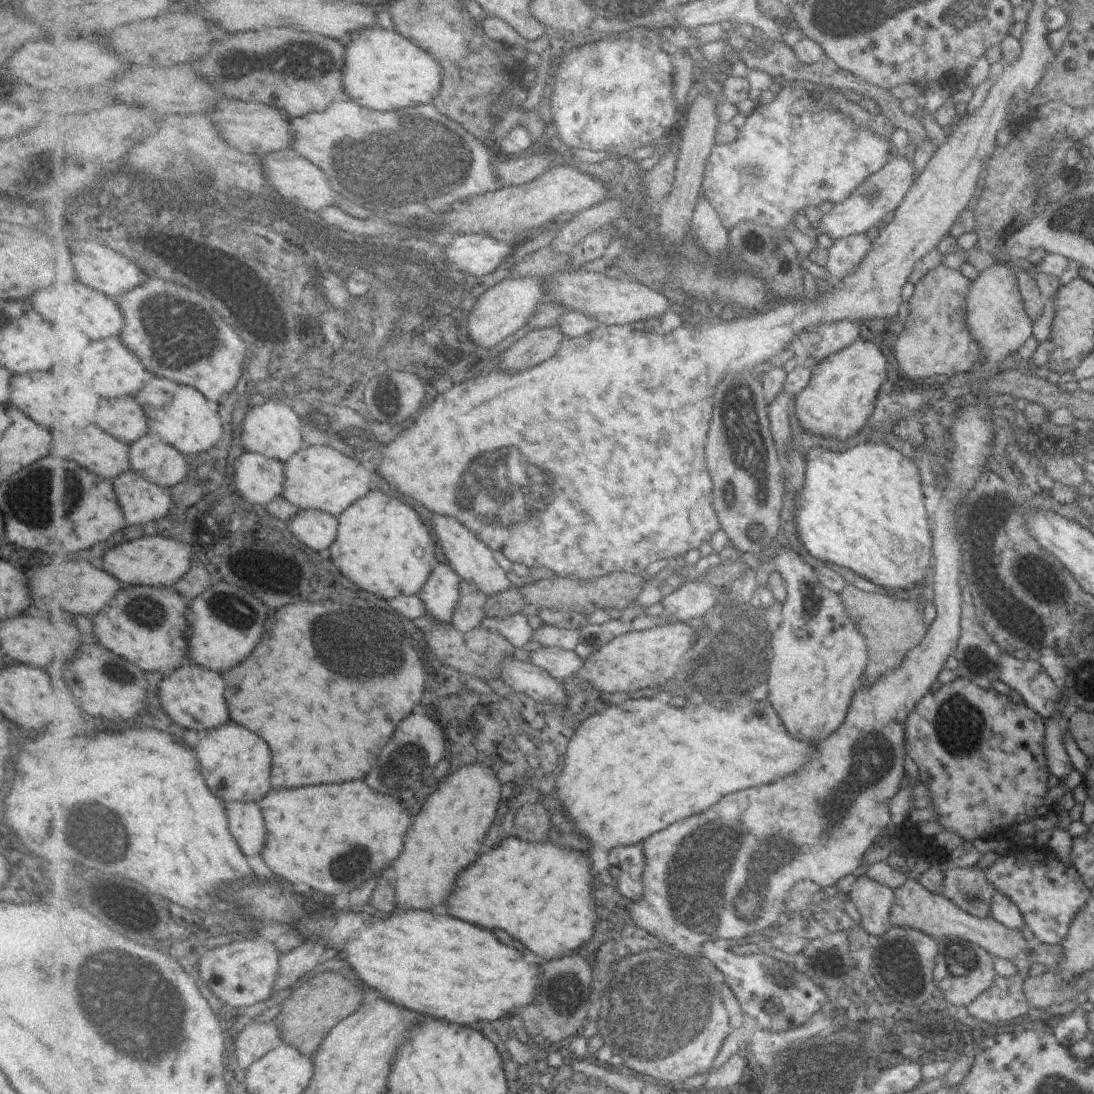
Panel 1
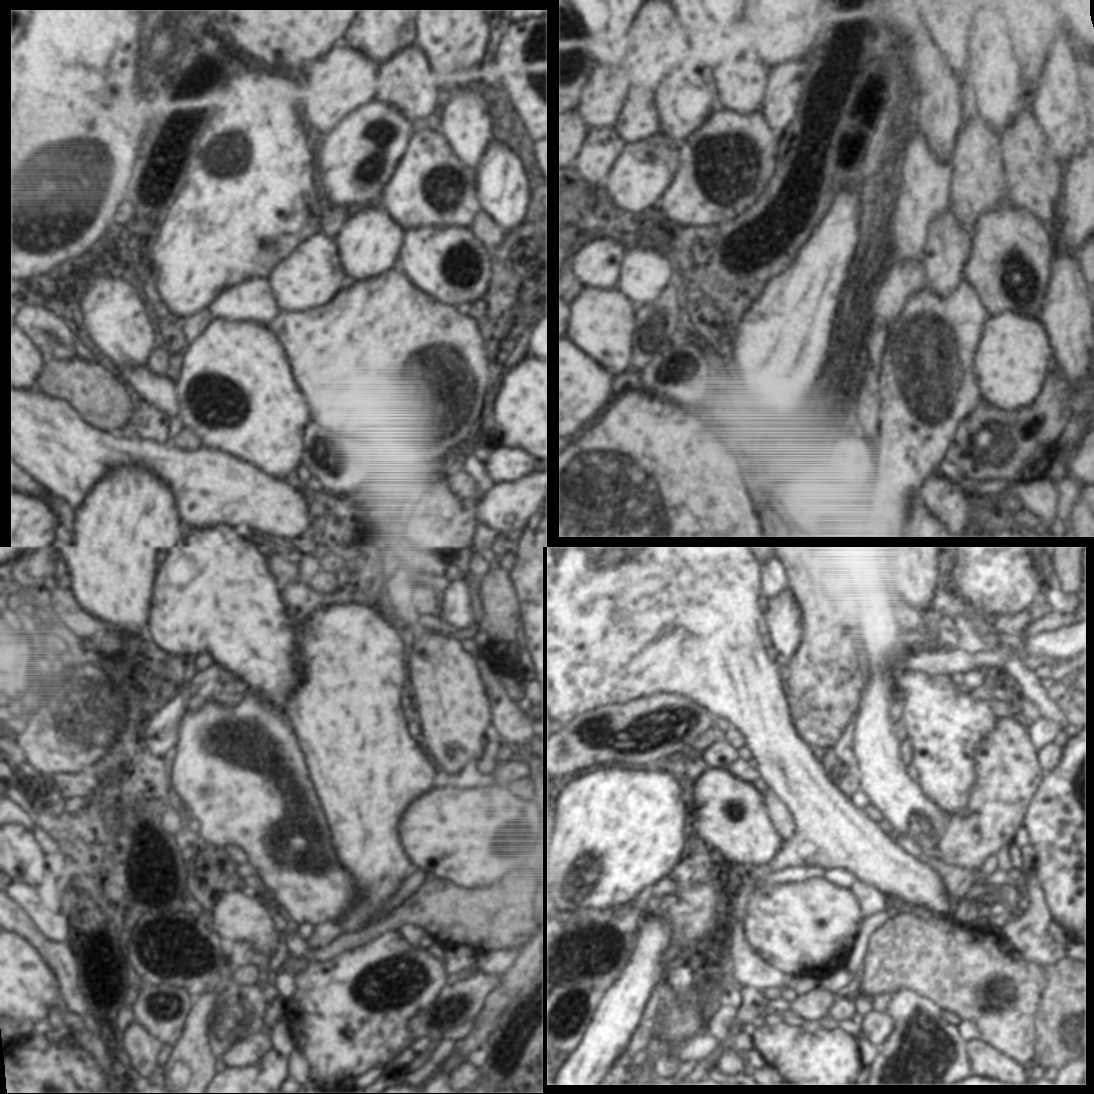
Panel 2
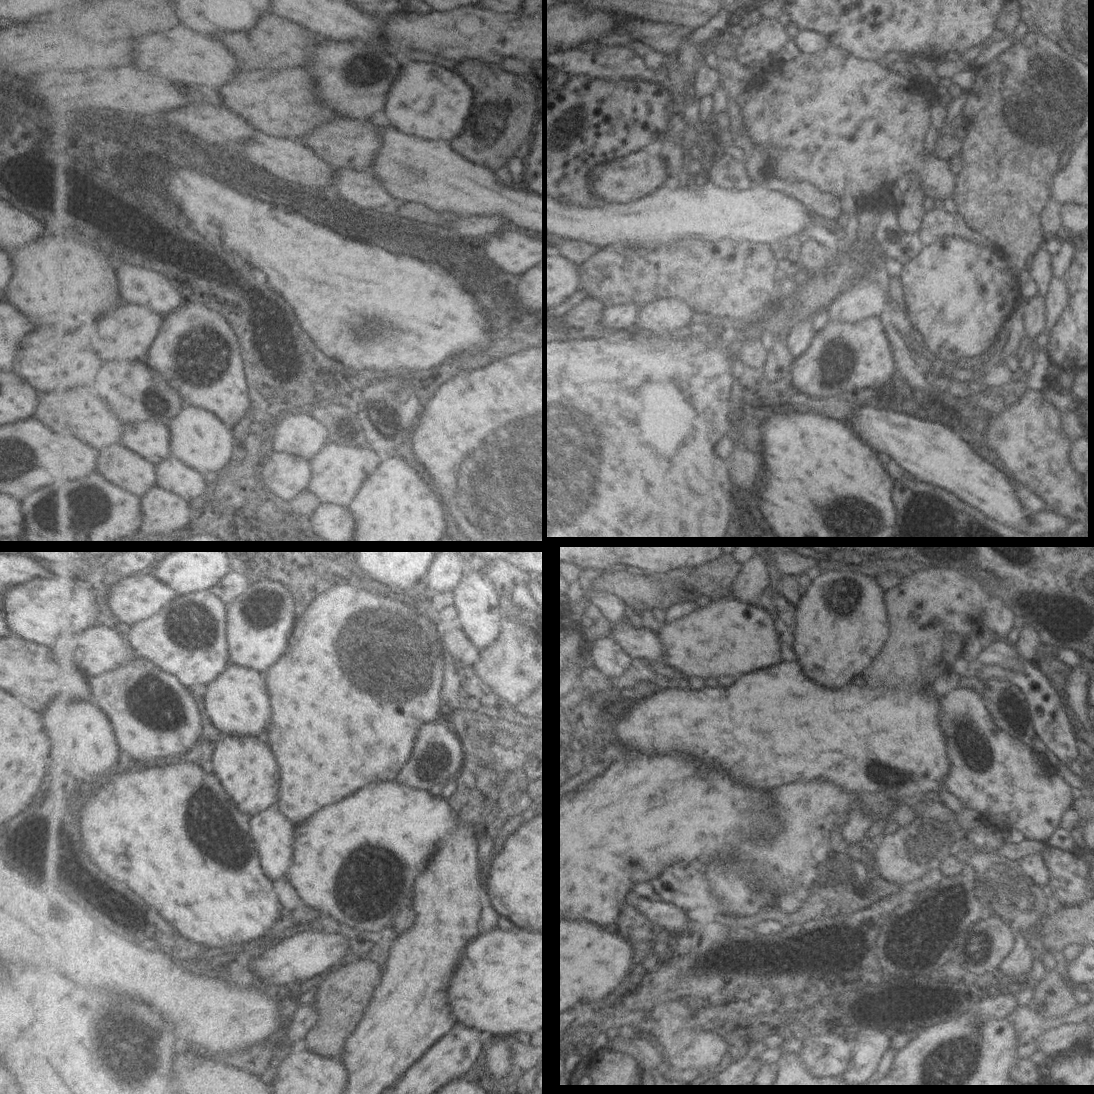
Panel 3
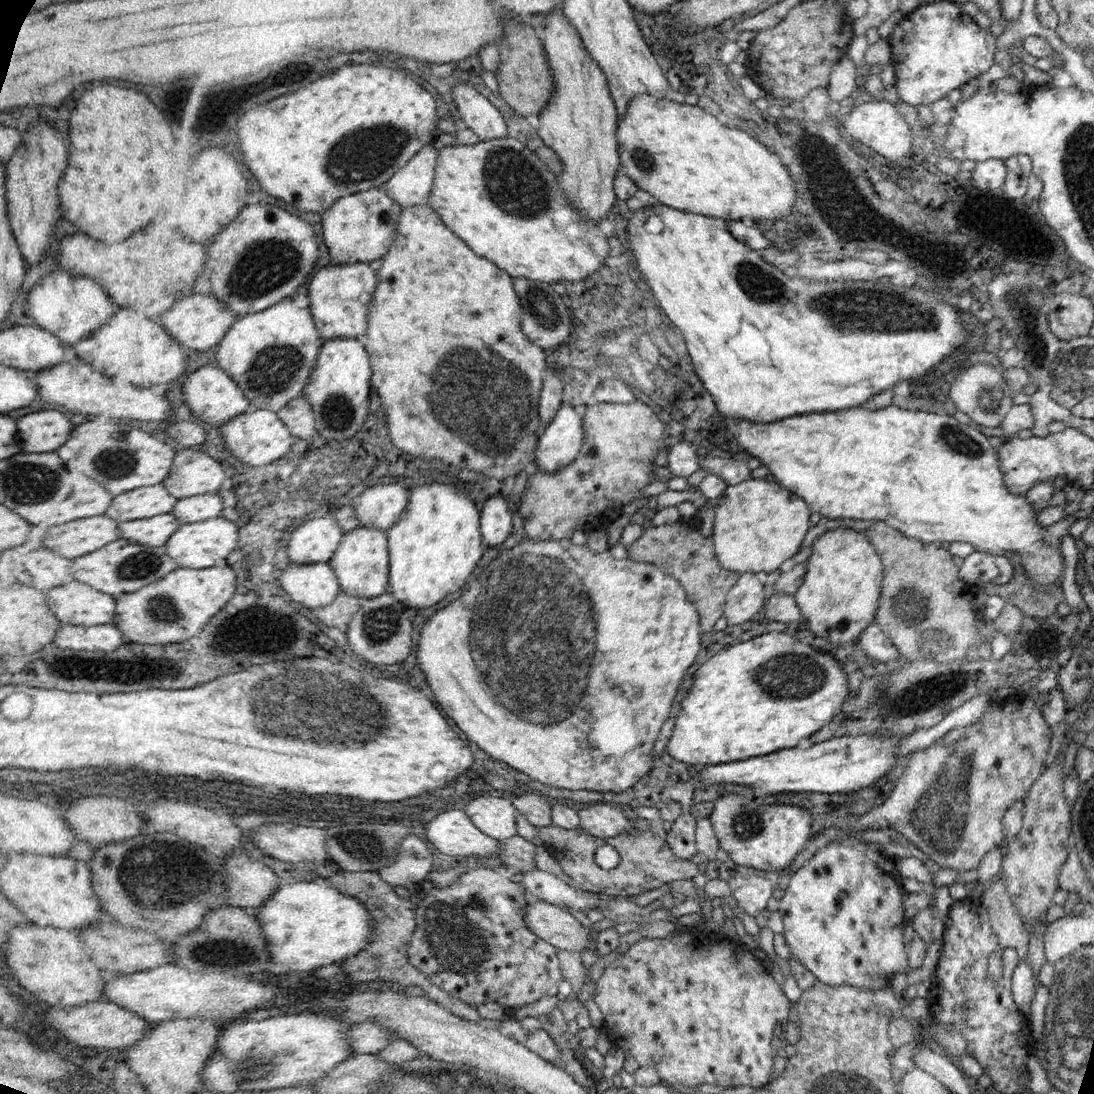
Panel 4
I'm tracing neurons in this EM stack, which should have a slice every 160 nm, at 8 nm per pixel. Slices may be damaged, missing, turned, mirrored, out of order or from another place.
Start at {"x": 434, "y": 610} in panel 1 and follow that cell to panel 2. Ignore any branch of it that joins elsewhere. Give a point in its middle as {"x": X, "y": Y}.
{"x": 505, "y": 464}

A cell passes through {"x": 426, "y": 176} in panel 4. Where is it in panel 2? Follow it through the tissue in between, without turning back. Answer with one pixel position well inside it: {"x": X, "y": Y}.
{"x": 251, "y": 299}

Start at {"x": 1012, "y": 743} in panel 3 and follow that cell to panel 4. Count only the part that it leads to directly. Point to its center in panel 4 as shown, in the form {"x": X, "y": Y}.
{"x": 1069, "y": 454}

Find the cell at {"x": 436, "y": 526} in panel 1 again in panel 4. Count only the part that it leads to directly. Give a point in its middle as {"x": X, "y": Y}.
{"x": 558, "y": 443}

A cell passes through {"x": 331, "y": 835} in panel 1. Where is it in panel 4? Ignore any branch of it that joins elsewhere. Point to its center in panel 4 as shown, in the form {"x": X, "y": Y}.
{"x": 507, "y": 205}

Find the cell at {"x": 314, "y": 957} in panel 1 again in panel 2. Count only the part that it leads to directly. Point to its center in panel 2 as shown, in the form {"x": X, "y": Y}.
{"x": 161, "y": 392}

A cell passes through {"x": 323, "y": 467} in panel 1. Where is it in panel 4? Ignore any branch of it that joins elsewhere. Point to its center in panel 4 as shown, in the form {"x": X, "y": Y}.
{"x": 361, "y": 559}

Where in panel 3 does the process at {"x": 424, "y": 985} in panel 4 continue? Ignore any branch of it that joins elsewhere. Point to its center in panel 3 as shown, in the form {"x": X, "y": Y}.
{"x": 504, "y": 113}

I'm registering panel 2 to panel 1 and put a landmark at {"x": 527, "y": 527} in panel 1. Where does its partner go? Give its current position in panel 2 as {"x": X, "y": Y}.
{"x": 575, "y": 515}

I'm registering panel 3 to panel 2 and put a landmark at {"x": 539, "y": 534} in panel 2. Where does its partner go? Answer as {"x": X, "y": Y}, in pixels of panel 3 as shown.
{"x": 508, "y": 561}

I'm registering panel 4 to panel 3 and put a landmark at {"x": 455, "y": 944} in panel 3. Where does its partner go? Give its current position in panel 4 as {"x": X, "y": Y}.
{"x": 589, "y": 153}

